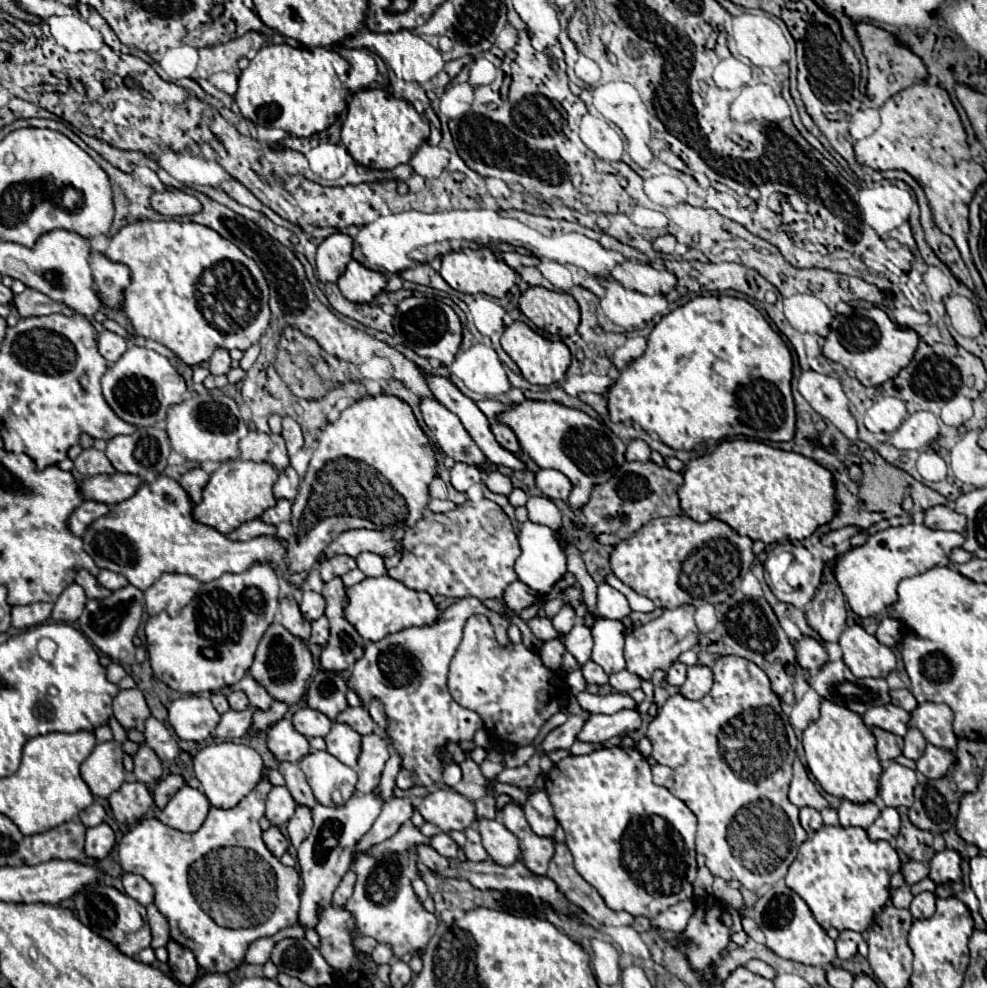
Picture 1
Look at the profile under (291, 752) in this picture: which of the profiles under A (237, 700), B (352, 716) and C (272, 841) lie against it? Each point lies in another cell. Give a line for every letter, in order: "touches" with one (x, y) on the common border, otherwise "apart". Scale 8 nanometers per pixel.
A: apart
B: apart
C: apart

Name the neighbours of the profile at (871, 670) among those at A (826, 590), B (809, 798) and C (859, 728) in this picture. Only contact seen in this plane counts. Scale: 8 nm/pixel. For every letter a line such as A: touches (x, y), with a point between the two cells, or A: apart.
A: touches (842, 632)
B: apart
C: apart

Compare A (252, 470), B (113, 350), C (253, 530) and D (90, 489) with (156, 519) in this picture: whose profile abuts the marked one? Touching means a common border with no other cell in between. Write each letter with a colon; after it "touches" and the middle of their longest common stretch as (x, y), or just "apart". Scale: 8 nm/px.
A: touches (206, 524)
B: apart
C: touches (250, 539)
D: touches (131, 496)

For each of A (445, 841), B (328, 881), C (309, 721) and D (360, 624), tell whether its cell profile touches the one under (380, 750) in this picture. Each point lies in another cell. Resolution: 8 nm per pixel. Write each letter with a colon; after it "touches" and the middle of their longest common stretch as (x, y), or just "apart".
A: apart
B: touches (364, 793)
C: apart
D: apart

